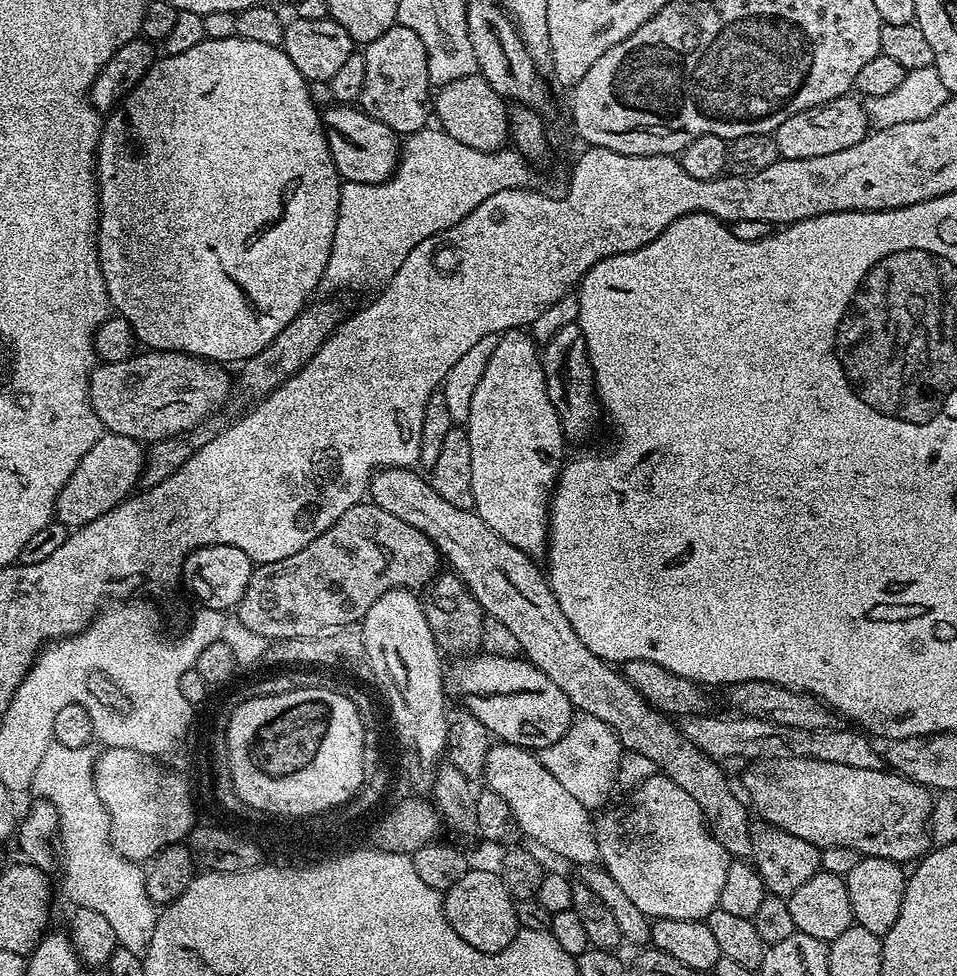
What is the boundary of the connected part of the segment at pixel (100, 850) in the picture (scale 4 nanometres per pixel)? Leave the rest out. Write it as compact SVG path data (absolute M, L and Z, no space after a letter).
M53 743L47 750L46 754L40 756L40 761L38 762L38 770L34 770L34 778L32 779L31 791L35 793L37 797L41 800L48 800L50 806L56 808L56 813L58 814L58 822L60 823L58 829L58 856L62 861L62 868L64 864L64 892L68 895L68 900L72 903L72 906L76 908L89 908L94 910L97 914L102 914L102 918L106 918L107 924L111 926L114 930L114 938L116 939L117 945L119 947L125 948L126 950L134 950L143 954L146 949L150 946L150 938L154 938L154 926L156 925L156 918L158 915L157 905L154 904L147 896L145 880L145 869L141 867L139 863L132 860L127 860L122 854L114 848L111 842L111 822L110 816L107 813L105 806L102 804L102 799L98 798L98 793L94 786L94 770L95 762L97 758L97 753L93 751L91 747L79 748L78 746L62 746L58 743Z

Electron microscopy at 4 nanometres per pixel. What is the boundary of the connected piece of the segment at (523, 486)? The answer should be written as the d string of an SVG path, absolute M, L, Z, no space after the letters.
M513 330L499 333L500 341L498 346L494 346L494 354L490 354L490 362L486 362L486 371L482 374L482 379L478 381L478 386L474 389L474 398L470 402L470 418L466 425L466 431L470 438L470 490L474 490L474 511L510 546L518 546L527 556L540 558L545 555L548 546L548 518L550 515L550 493L555 489L557 480L560 479L560 470L566 463L564 456L564 444L566 437L564 428L560 425L558 410L554 410L554 402L550 402L550 394L546 390L546 374L544 373L544 361L541 349L537 341L524 330Z

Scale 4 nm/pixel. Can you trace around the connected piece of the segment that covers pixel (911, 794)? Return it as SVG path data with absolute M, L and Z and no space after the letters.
M778 757L757 760L747 766L744 788L752 798L751 807L760 811L759 819L763 823L778 826L786 830L786 834L795 834L821 850L830 846L846 846L860 853L861 857L886 858L901 866L907 865L907 860L915 861L929 851L928 823L934 796L929 789L905 776L884 768L854 770L854 766L840 766L812 757Z

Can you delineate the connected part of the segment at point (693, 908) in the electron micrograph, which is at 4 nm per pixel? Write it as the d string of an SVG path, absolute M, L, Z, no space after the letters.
M655 774L646 778L637 788L631 789L629 796L632 797L629 798L628 804L622 805L621 808L609 807L603 813L605 816L601 820L599 817L595 821L596 841L600 851L599 863L604 871L610 874L610 878L614 878L614 882L618 882L618 886L622 886L626 898L630 898L630 902L634 902L634 906L638 906L638 910L642 910L642 914L658 920L662 918L686 918L687 920L707 921L708 915L720 907L722 886L726 883L726 870L730 863L730 857L722 850L722 846L718 846L718 842L710 834L708 823L704 820L703 810L698 806L698 802L694 802L694 798L690 798L690 794L686 794L686 790L682 790L682 786L678 786L678 782L674 782L669 776L663 774Z

